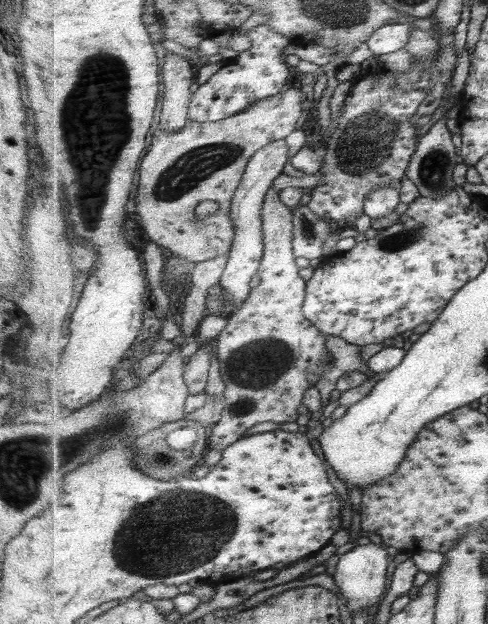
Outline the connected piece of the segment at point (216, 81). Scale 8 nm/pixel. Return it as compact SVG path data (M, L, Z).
M265 24L252 28L245 35L250 38L250 47L226 61L193 93L189 106L189 120L218 122L248 110L256 101L276 96L292 87L296 72L284 61L284 48L291 43L289 38Z

